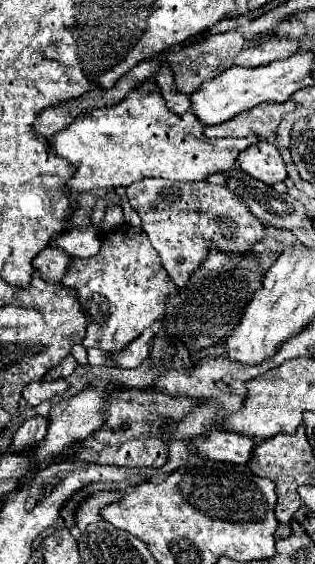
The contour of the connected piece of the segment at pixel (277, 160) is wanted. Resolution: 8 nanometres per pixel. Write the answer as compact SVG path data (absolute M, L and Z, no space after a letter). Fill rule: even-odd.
M260 140L252 148L240 152L238 164L246 174L268 186L276 182L284 182L286 178L286 166L282 162L278 148L266 140Z

